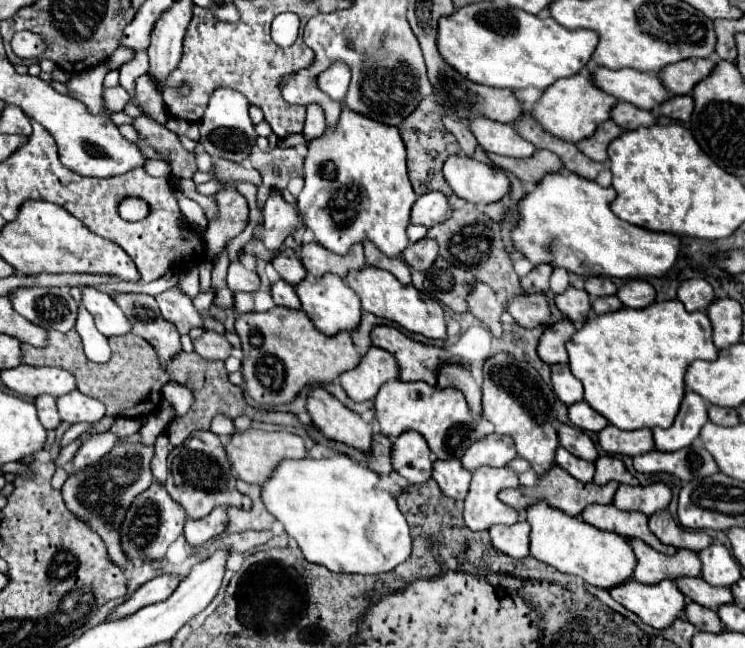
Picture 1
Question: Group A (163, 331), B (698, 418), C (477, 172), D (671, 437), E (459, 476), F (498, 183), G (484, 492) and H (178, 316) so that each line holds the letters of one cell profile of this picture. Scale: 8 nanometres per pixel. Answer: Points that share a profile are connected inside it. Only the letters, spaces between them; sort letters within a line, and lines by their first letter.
A
B D
C F
E
G
H

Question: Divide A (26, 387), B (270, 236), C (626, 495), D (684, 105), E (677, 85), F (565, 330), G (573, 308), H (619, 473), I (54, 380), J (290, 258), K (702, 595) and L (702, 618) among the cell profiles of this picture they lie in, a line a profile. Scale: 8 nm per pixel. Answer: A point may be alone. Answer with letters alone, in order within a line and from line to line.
A I
B
C
D
E
F
G
H
J
K
L

